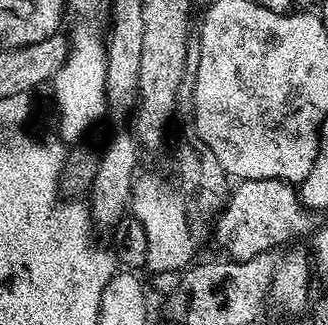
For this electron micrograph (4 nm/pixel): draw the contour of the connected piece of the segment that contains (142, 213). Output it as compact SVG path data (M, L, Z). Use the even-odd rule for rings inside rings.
M139 172L130 186L130 203L128 206L131 216L140 220L147 236L147 260L145 268L151 270L151 274L181 272L193 262L196 242L191 236L185 213L185 203L179 190L172 186L156 173Z

